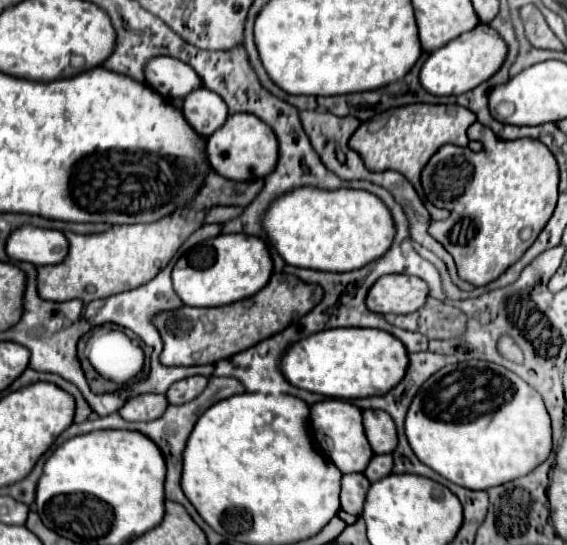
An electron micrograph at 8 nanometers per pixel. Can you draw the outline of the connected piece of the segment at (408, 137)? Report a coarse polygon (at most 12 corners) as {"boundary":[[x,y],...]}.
{"boundary":[[409,104],[363,122],[349,146],[371,172],[413,186],[443,146],[467,146],[475,114]]}

